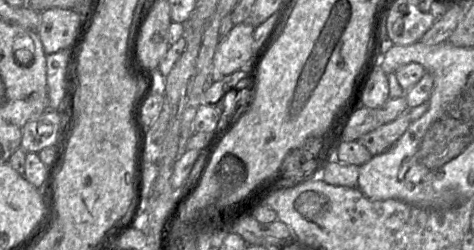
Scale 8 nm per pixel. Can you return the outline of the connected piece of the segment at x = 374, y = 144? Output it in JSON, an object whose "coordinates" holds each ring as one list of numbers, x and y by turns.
{"coordinates":[[409,108,394,121,380,125,374,131,359,137,356,141,366,147,372,156,382,154,389,150,407,130,411,120]]}

